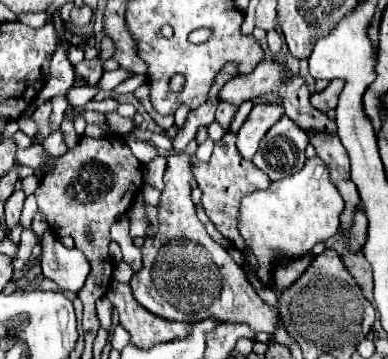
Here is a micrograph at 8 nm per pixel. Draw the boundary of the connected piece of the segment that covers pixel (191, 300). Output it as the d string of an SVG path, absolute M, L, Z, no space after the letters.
M169 154L163 180L165 190L159 202L159 232L155 238L145 238L143 268L131 278L129 284L135 298L145 298L147 310L165 320L181 320L193 324L213 318L217 322L249 324L253 332L273 334L275 324L279 322L277 312L255 294L241 266L235 264L229 252L217 244L205 232L205 226L197 220L195 204L191 202L191 154Z

